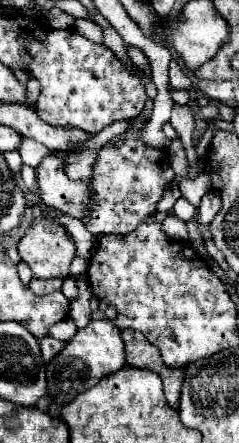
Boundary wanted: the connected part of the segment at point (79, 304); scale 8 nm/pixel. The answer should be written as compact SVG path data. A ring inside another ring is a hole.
M75 280L77 282L77 290L79 296L71 302L71 314L69 318L75 322L77 328L85 328L87 322L91 320L91 308L89 308L89 300L91 300L91 288L87 284L87 280Z

